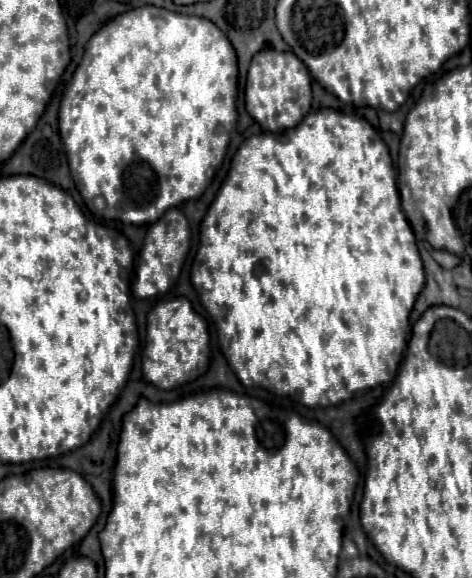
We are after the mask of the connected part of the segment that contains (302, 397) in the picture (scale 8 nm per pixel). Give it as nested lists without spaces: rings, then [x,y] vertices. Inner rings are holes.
[[[320,108],[320,110],[314,110],[310,112],[298,126],[294,128],[286,128],[282,132],[266,132],[266,134],[258,134],[258,136],[252,136],[248,138],[240,148],[238,152],[234,154],[232,158],[232,166],[230,166],[230,172],[228,172],[228,182],[224,180],[214,204],[210,206],[206,218],[202,220],[200,224],[200,246],[198,246],[198,254],[196,254],[196,260],[192,264],[192,272],[190,272],[190,280],[200,296],[200,302],[202,306],[206,308],[206,312],[210,314],[216,330],[218,330],[218,342],[220,342],[220,348],[222,348],[222,354],[226,356],[228,364],[232,366],[232,370],[236,372],[236,376],[242,380],[242,384],[246,386],[264,386],[280,396],[296,396],[304,406],[310,406],[310,408],[316,408],[316,406],[330,406],[330,404],[338,404],[338,402],[344,402],[348,398],[352,398],[356,392],[360,390],[366,390],[366,388],[374,388],[378,384],[386,384],[390,380],[394,380],[396,372],[398,372],[398,366],[400,366],[400,360],[402,360],[402,354],[406,350],[406,332],[408,332],[408,314],[416,302],[416,296],[418,292],[422,290],[424,286],[424,268],[422,268],[422,260],[420,260],[420,254],[418,254],[418,246],[416,246],[416,238],[414,238],[414,232],[406,220],[406,216],[402,214],[402,208],[400,208],[400,194],[398,194],[398,188],[396,188],[396,172],[394,172],[394,166],[392,166],[392,158],[388,154],[388,148],[384,144],[384,140],[378,136],[378,132],[368,124],[366,118],[362,116],[354,116],[354,114],[342,114],[338,110],[332,110],[332,108]],[[346,180],[354,180],[354,184],[358,184],[358,188],[362,188],[362,192],[366,192],[366,188],[370,188],[370,184],[374,184],[374,200],[362,200],[362,192],[342,192],[342,188],[326,188],[326,184],[346,184]]]

